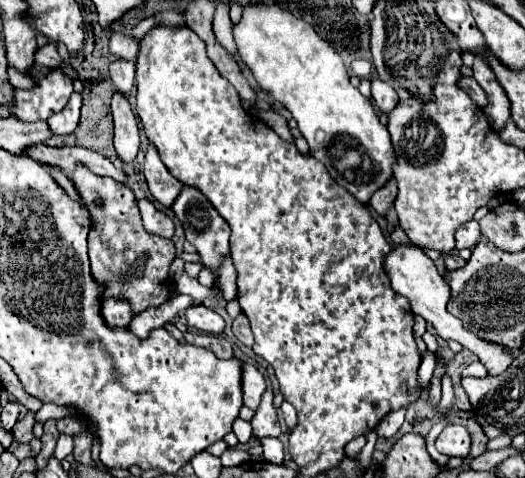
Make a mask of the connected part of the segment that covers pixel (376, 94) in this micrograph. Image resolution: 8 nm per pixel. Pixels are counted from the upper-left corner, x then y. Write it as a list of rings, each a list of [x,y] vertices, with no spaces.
[[[377,76],[371,78],[371,90],[373,90],[373,100],[377,104],[377,108],[381,112],[391,112],[391,108],[395,108],[397,104],[397,92],[383,80],[379,80]]]

